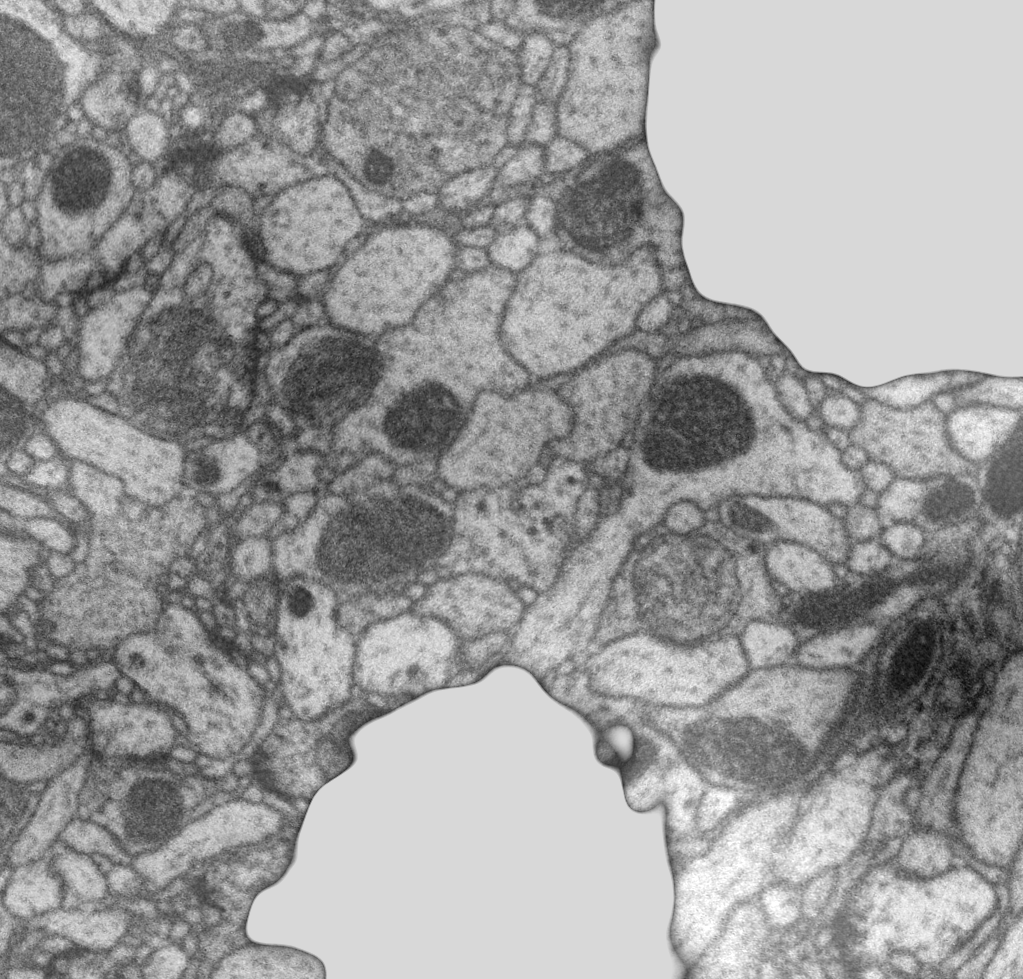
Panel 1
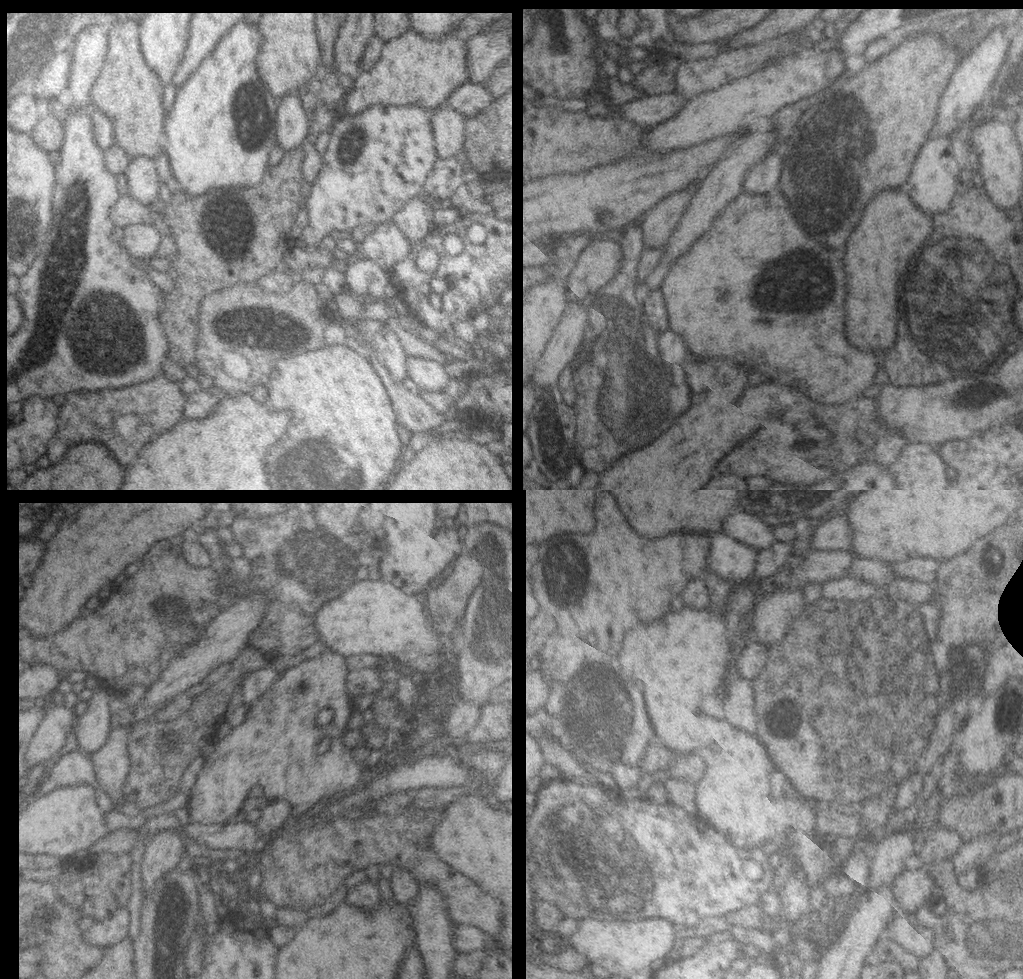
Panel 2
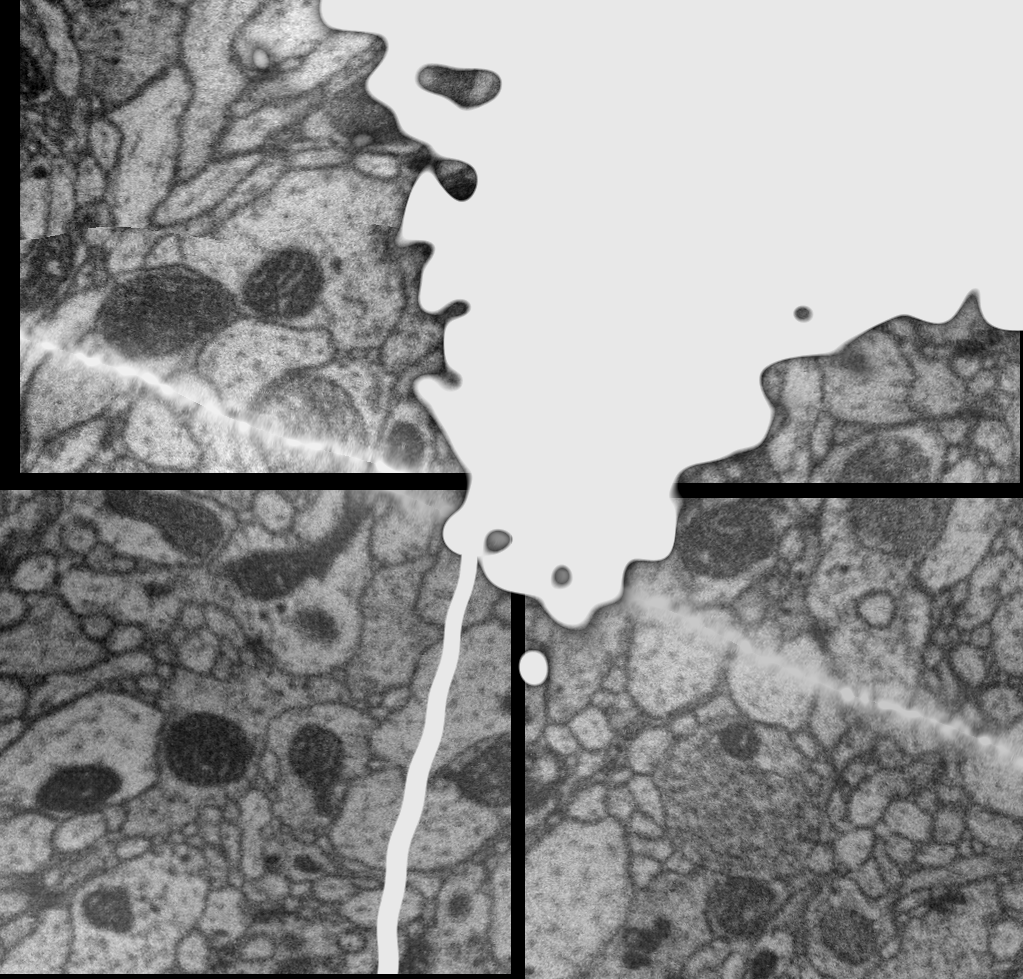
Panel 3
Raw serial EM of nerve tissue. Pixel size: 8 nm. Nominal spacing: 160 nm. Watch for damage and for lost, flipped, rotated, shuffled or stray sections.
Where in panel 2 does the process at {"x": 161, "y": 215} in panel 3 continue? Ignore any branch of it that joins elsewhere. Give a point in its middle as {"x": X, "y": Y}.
{"x": 658, "y": 222}

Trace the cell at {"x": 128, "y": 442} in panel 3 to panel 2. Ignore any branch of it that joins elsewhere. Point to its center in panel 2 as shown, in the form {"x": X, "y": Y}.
{"x": 1002, "y": 165}

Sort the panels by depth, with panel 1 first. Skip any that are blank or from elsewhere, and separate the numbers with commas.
1, 2, 3

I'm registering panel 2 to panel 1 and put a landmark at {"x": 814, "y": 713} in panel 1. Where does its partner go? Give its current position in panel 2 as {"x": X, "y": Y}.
{"x": 878, "y": 122}

